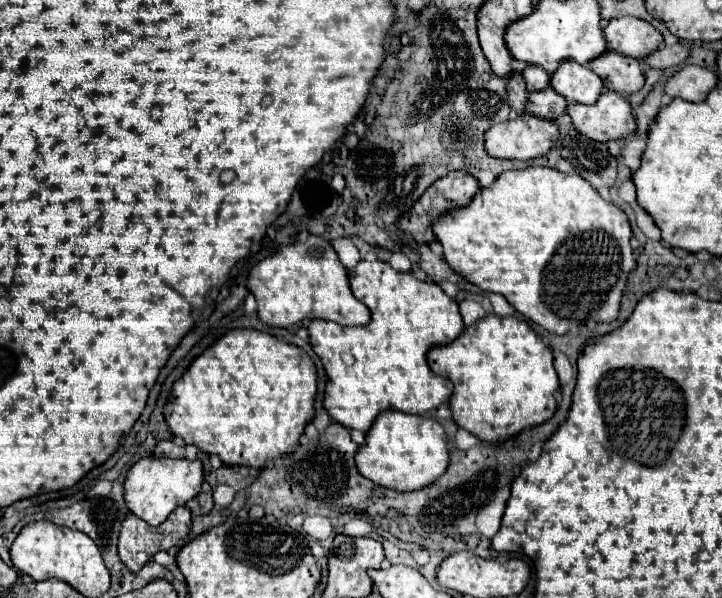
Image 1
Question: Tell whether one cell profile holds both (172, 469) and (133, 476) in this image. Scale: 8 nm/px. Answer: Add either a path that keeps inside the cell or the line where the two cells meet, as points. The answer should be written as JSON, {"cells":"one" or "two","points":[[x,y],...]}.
{"cells":"one","points":[[152,477]]}

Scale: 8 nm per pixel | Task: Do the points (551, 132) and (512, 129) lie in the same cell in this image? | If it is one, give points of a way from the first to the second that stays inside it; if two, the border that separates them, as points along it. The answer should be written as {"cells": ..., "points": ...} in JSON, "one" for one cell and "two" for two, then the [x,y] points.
{"cells":"one","points":[[525,131],[519,127]]}

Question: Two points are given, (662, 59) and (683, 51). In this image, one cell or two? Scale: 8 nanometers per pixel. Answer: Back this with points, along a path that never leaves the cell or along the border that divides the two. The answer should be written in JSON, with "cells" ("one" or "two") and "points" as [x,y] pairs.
{"cells":"one","points":[[673,57]]}

